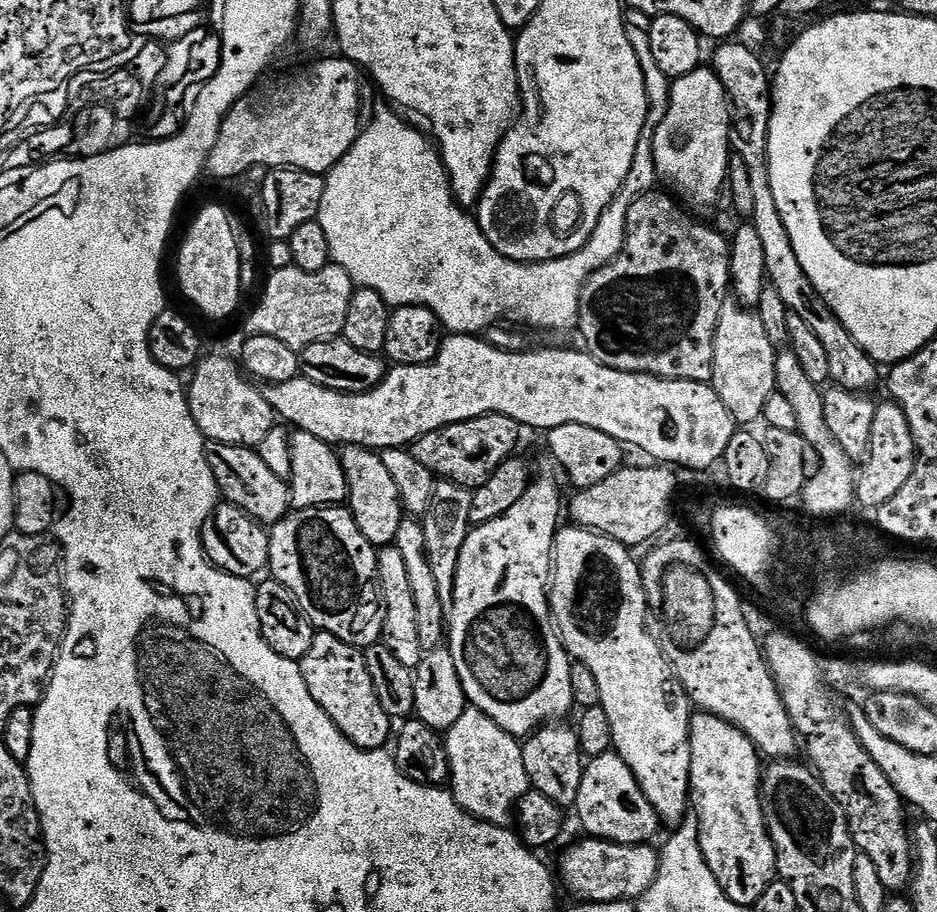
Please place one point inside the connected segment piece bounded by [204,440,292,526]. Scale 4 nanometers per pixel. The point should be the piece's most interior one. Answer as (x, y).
(245, 481)

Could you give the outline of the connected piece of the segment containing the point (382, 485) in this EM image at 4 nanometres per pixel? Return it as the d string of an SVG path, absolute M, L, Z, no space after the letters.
M345 447L339 453L342 470L348 479L347 507L358 522L358 530L377 549L395 545L398 526L406 518L403 504L400 503L398 486L394 486L394 478L386 466L382 466L382 458L370 448Z

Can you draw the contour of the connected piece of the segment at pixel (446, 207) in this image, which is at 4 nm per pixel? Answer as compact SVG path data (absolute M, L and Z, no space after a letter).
M628 22L624 29L626 38L630 38L630 46L634 46L634 54L638 54L638 62L646 78L646 126L642 126L642 138L638 138L638 150L634 150L634 166L630 166L630 174L622 190L618 190L614 202L610 202L610 206L602 210L602 218L598 218L594 234L590 234L586 246L582 246L580 252L541 264L519 264L498 254L498 250L490 246L486 234L482 234L475 219L456 203L452 184L448 180L448 171L444 169L444 160L437 145L427 135L424 137L418 129L411 128L399 116L399 111L388 107L389 109L382 109L369 124L367 121L354 146L350 146L348 153L332 167L324 181L318 219L322 230L326 230L326 239L330 242L332 263L344 268L346 274L350 274L352 281L359 287L382 294L384 301L392 308L428 308L452 334L484 334L488 329L505 322L512 326L529 324L532 328L550 328L554 332L564 332L567 328L575 329L580 323L580 295L584 283L595 272L602 270L602 266L615 260L626 238L626 214L630 214L630 206L634 206L634 202L642 198L642 194L653 191L658 184L652 139L656 127L662 122L668 109L670 81L666 74L662 74L662 70L658 70L654 54L650 54L647 27L639 28L638 25Z

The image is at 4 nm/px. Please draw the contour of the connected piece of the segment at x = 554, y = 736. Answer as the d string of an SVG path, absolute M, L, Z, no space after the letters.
M549 722L536 729L522 744L522 763L526 766L528 783L538 794L546 794L550 802L554 802L559 808L568 810L575 805L578 798L578 786L582 786L582 774L584 773L585 757L580 751L580 743L576 737L575 727L564 725L564 722Z

